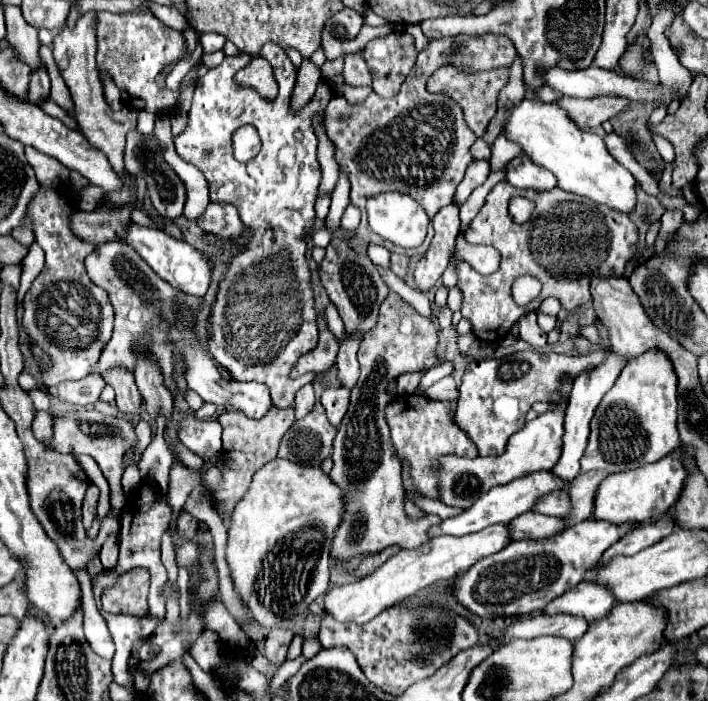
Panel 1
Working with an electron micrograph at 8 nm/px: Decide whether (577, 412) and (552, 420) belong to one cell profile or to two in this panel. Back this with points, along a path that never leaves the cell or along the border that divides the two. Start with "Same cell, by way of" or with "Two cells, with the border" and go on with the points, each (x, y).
Two cells, with the border (552, 470), (561, 458), (562, 438), (565, 432), (564, 418), (574, 379)

